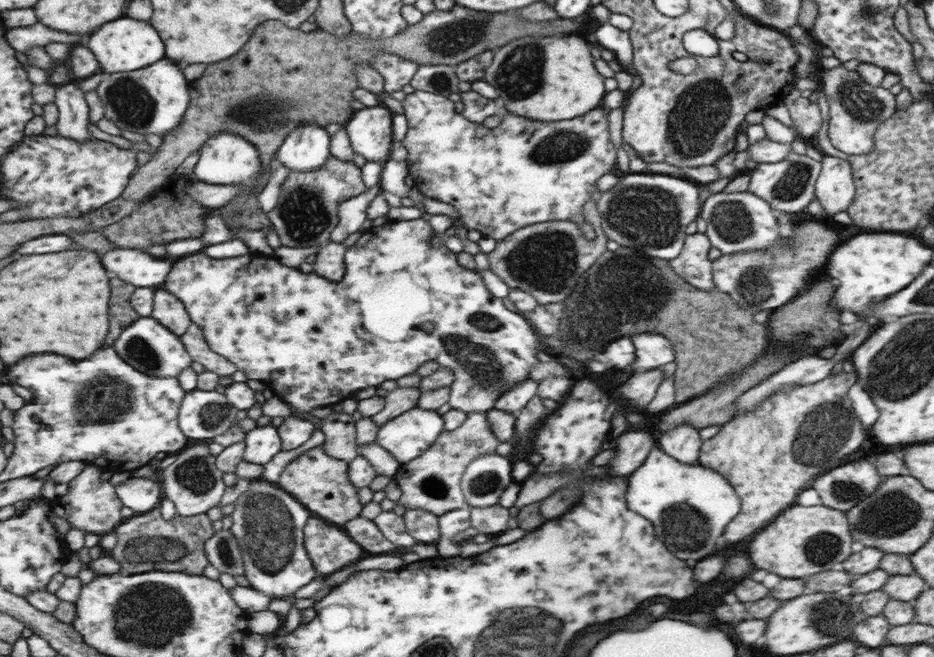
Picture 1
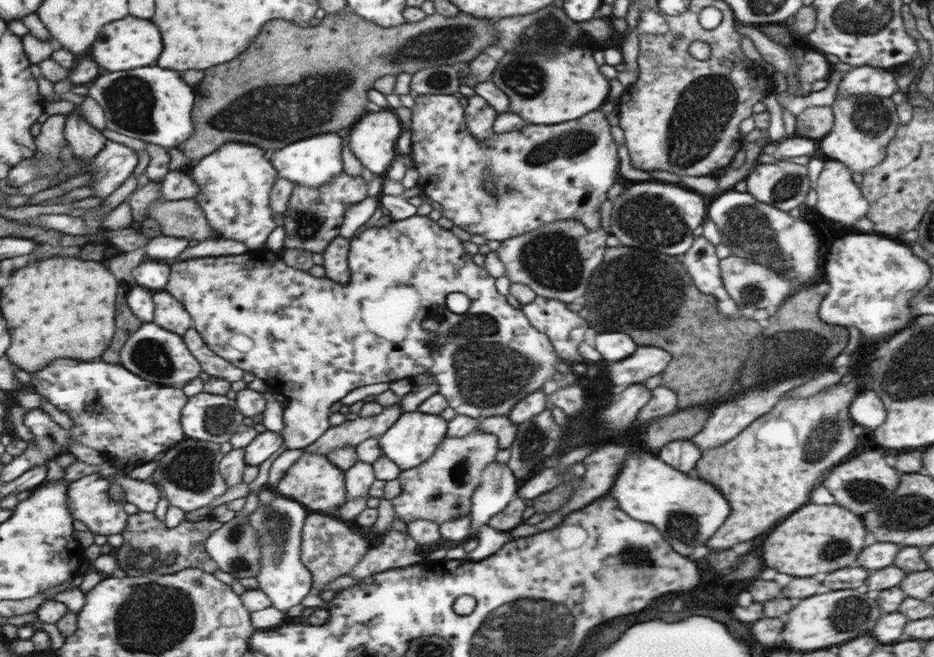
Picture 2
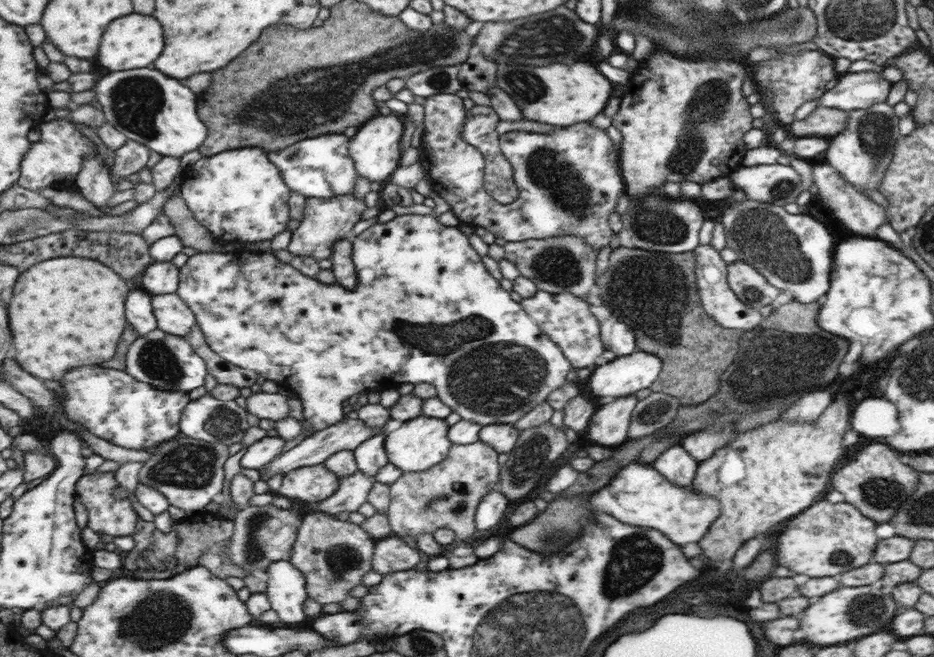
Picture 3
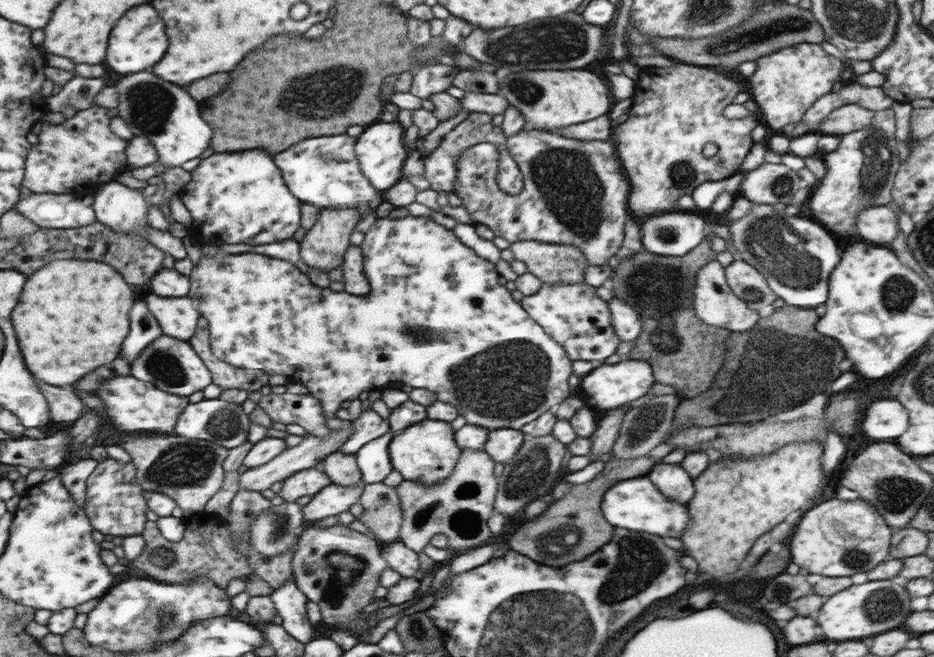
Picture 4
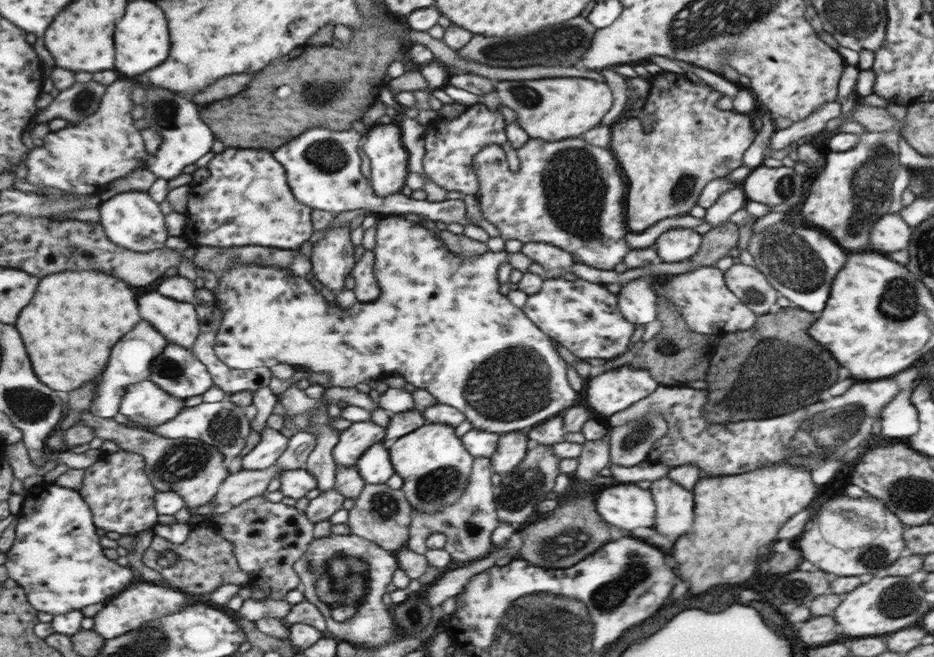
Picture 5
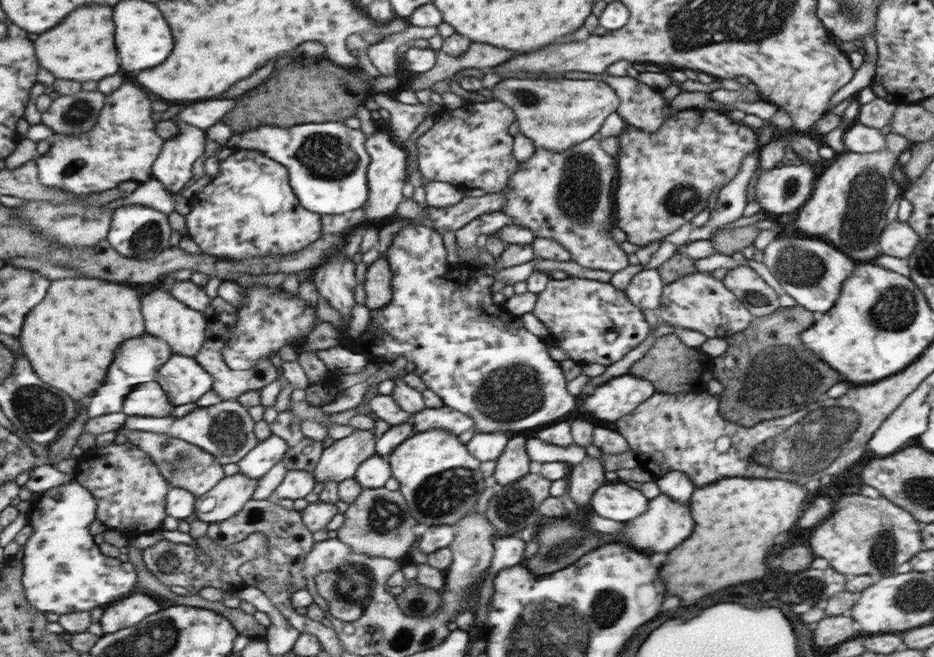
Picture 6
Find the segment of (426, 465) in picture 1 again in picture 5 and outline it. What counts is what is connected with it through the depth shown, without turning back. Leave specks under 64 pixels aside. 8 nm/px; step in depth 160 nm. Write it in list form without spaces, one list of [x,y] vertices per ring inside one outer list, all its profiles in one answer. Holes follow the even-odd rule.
[[[474,457],[471,465],[469,480],[465,485],[465,492],[459,496],[459,502],[445,506],[443,510],[437,512],[417,512],[410,527],[410,540],[408,547],[419,555],[426,553],[426,538],[434,532],[440,532],[445,535],[444,549],[449,554],[452,563],[463,564],[471,563],[471,560],[481,559],[487,552],[491,552],[490,534],[497,528],[497,518],[493,508],[494,494],[491,494],[491,466],[485,457]]]

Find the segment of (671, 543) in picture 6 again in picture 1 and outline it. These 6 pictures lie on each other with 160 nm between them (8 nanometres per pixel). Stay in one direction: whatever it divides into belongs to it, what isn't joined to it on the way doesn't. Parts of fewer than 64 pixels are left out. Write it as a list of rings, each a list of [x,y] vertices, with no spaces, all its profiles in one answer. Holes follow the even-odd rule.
[[[680,424],[659,435],[656,445],[671,458],[693,465],[701,452],[702,440],[694,426]]]

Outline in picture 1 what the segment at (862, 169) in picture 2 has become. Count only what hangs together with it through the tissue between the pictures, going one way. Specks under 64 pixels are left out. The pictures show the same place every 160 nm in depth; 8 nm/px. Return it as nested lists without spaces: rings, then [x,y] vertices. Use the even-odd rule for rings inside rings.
[[[841,64],[824,69],[819,83],[828,106],[827,136],[831,146],[849,156],[871,153],[878,126],[896,110],[895,95],[880,87],[869,86],[855,70],[847,70]]]

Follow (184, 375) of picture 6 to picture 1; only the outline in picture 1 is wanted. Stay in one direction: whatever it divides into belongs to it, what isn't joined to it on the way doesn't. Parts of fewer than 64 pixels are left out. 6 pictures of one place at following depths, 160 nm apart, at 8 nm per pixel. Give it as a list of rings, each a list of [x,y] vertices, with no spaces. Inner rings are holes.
[[[152,316],[141,317],[135,321],[133,326],[129,326],[123,332],[123,336],[119,336],[119,342],[115,342],[115,350],[119,350],[119,354],[123,354],[123,358],[127,358],[127,362],[138,367],[140,371],[165,378],[178,378],[178,374],[181,374],[182,370],[187,367],[191,367],[194,361],[182,337],[163,326],[158,319]]]

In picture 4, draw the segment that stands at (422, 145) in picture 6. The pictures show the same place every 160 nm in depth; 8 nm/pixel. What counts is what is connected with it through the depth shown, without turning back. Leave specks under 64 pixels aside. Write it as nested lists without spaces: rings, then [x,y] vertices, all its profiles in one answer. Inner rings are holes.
[[[472,112],[467,115],[463,121],[459,122],[451,131],[446,133],[439,141],[438,146],[427,156],[422,158],[423,172],[422,175],[429,182],[429,189],[436,190],[437,192],[444,191],[449,192],[454,188],[454,182],[457,180],[457,172],[453,166],[458,158],[465,150],[473,148],[475,145],[488,144],[490,147],[495,148],[499,154],[499,160],[497,160],[496,174],[500,176],[505,174],[507,176],[507,185],[502,185],[503,188],[510,192],[519,194],[519,190],[522,188],[522,173],[515,166],[515,162],[509,158],[507,150],[505,150],[505,136],[501,134],[499,128],[491,126],[491,116],[484,112]],[[513,176],[517,178],[517,182],[513,185],[511,180]]]

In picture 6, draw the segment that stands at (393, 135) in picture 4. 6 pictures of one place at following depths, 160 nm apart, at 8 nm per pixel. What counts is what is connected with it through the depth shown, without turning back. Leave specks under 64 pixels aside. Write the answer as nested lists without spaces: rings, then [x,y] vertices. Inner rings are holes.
[[[378,131],[375,136],[371,136],[366,142],[367,153],[371,156],[371,165],[368,169],[368,178],[370,183],[370,198],[364,207],[365,219],[364,224],[371,224],[373,220],[383,220],[389,216],[397,215],[399,205],[404,200],[403,190],[407,184],[407,154],[403,148],[399,148],[391,132]]]

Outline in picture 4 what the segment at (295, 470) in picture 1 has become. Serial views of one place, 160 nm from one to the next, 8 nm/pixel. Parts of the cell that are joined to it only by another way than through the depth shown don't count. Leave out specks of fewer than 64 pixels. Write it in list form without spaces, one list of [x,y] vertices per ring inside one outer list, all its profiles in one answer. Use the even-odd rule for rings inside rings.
[[[317,467],[307,468],[284,480],[282,490],[278,495],[284,501],[293,503],[295,500],[303,498],[303,496],[313,497],[317,495],[332,483],[330,476],[324,469]]]

